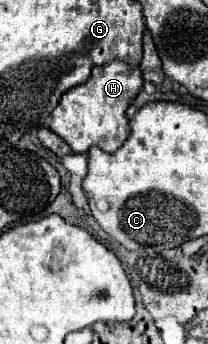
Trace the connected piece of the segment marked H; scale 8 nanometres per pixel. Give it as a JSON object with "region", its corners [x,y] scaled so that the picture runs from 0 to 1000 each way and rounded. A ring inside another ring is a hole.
{"region":[[[543,177],[495,195],[447,195],[409,241],[303,270],[284,305],[245,328],[236,375],[284,392],[361,445],[418,445],[428,427],[476,427],[505,445],[553,445],[620,398],[611,311],[688,259],[678,201],[620,183]]]}

